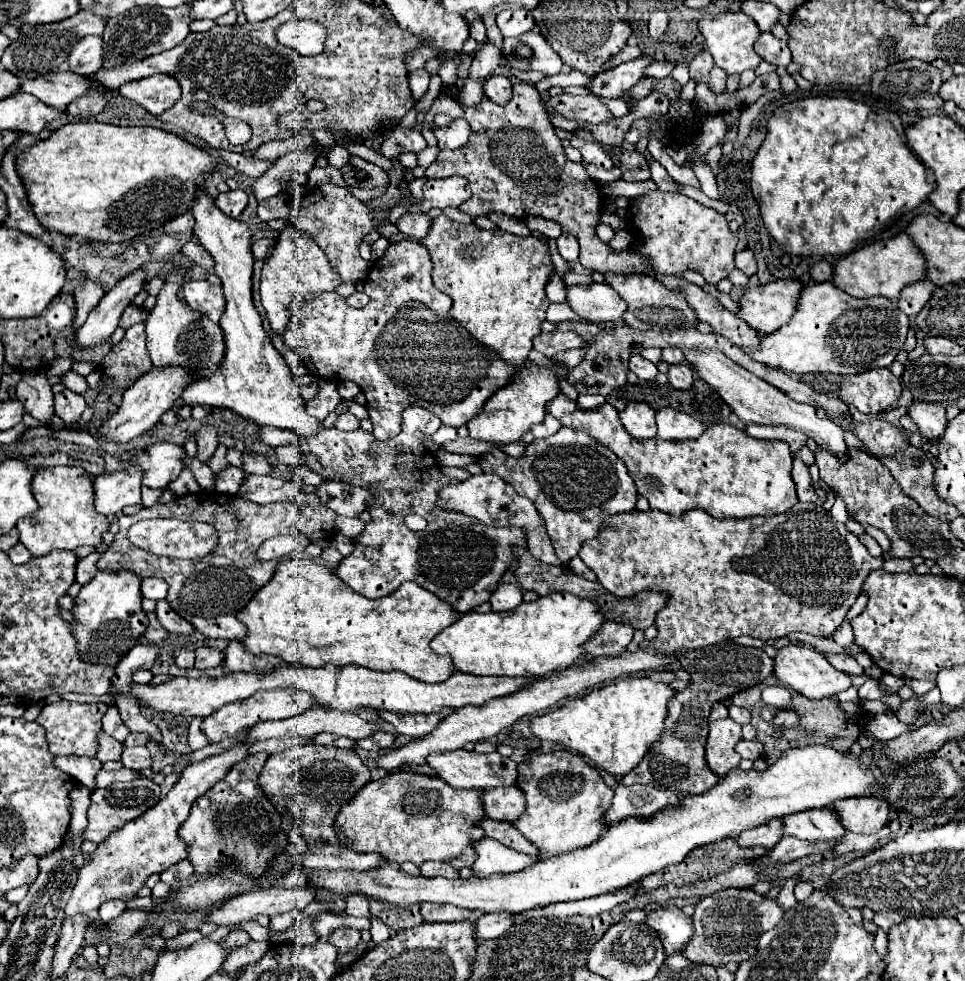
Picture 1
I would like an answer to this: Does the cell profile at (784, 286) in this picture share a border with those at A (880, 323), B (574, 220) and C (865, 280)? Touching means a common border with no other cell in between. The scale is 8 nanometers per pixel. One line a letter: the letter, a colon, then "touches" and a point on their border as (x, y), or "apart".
A: touches (790, 316)
B: touches (746, 324)
C: apart

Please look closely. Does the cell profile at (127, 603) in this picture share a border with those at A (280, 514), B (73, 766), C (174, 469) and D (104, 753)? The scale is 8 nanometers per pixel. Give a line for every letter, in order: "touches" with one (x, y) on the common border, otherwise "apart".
A: touches (121, 570)
B: apart
C: apart
D: apart

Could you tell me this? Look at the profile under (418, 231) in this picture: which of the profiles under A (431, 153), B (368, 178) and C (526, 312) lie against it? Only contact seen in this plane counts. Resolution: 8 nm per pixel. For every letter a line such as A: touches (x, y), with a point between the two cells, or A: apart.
A: apart
B: apart
C: touches (427, 231)

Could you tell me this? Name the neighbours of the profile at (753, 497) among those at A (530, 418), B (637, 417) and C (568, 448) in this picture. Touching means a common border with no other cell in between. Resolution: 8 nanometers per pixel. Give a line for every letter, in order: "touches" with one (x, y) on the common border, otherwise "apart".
A: touches (549, 401)
B: touches (631, 434)
C: touches (614, 453)

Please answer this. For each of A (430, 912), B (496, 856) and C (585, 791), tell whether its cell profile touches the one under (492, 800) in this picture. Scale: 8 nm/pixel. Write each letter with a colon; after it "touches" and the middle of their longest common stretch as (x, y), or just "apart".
A: apart
B: apart
C: touches (524, 799)

